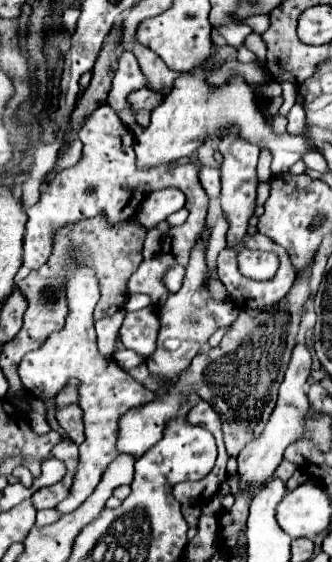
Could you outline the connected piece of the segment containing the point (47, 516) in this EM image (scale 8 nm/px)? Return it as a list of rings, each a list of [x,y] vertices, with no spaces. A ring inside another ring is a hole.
[[[50,508],[50,510],[40,510],[40,512],[36,514],[36,528],[42,528],[42,526],[46,526],[46,524],[54,524],[58,518],[60,518],[60,514],[58,514],[54,508]]]

